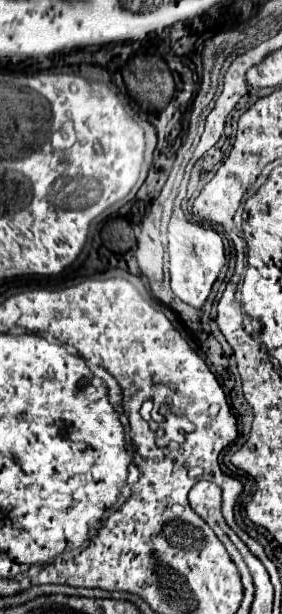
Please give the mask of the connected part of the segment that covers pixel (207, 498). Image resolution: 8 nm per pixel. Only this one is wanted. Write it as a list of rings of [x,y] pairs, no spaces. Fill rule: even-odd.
[[[198,480],[198,484],[194,484],[194,488],[188,494],[188,502],[192,506],[192,510],[214,530],[214,534],[220,538],[224,532],[222,528],[216,524],[216,520],[212,518],[216,512],[220,512],[220,502],[222,502],[222,490],[208,480]]]

